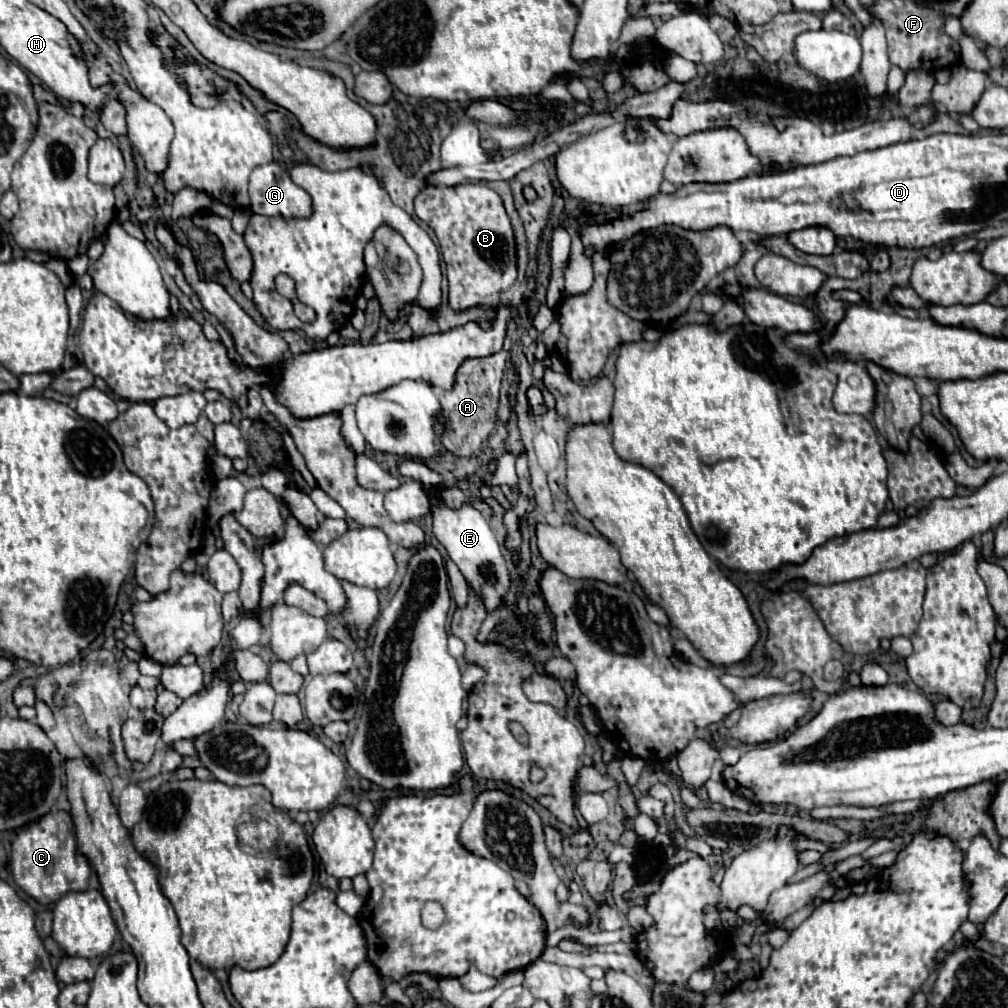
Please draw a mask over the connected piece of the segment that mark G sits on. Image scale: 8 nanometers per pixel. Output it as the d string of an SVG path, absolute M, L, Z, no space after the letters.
M269 162L269 164L263 164L259 168L255 168L251 172L251 178L249 178L249 207L246 211L235 210L235 216L233 216L233 228L235 232L243 234L247 228L250 217L253 214L260 214L263 216L283 216L283 218L309 218L313 214L313 202L311 202L311 196L301 188L297 186L289 172L283 170L277 162Z

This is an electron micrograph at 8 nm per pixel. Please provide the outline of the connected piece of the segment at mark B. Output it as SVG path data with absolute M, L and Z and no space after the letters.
M485 182L425 186L415 198L415 214L439 236L449 280L449 308L455 312L491 306L485 300L509 290L517 280L517 248L511 218L501 196Z

